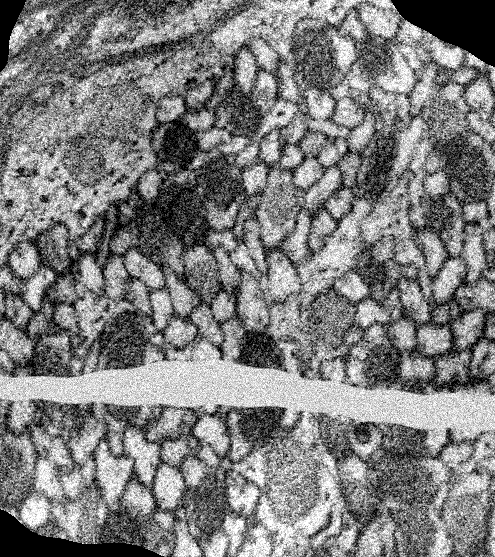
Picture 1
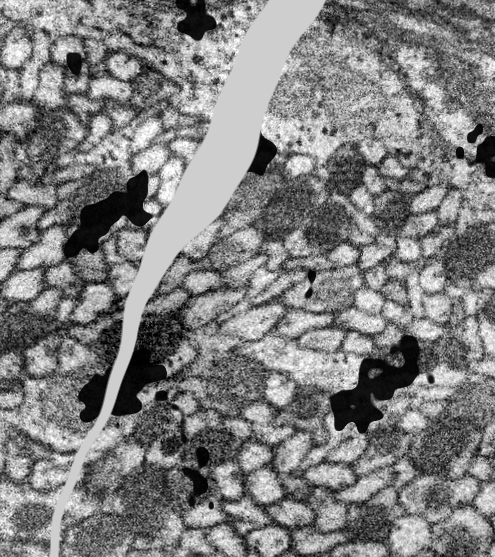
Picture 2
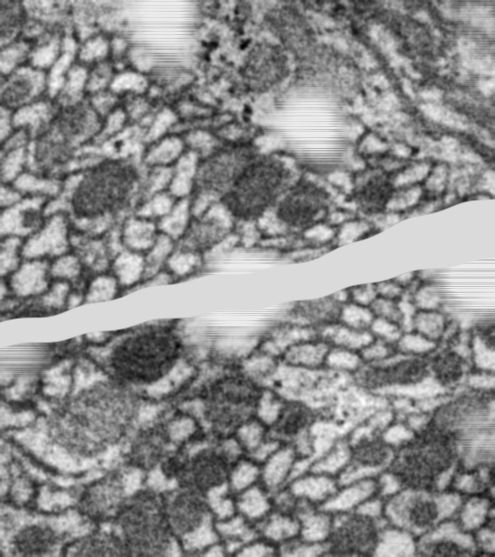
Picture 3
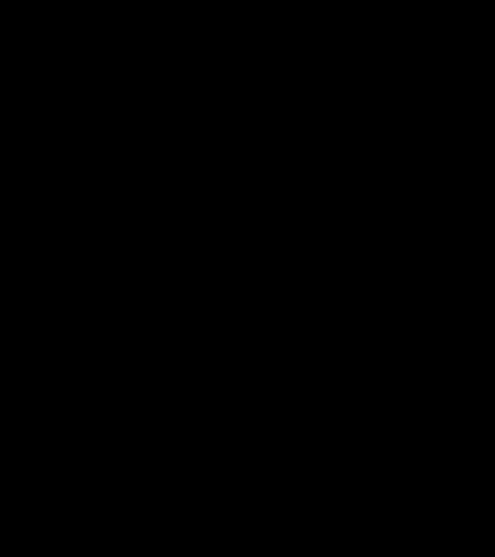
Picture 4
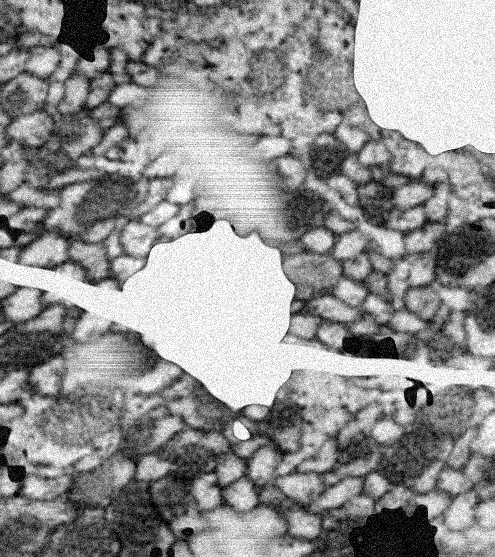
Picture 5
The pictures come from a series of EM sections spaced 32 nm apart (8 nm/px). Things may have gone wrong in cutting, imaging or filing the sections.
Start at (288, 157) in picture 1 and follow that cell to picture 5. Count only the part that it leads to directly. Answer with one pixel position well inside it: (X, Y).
(357, 270)

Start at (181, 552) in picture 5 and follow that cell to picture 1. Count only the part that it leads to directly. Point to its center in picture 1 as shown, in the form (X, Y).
(453, 455)

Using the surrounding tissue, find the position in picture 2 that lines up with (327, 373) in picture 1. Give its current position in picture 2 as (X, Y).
(183, 397)

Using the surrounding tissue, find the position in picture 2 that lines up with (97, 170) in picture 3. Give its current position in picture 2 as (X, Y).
(86, 182)

